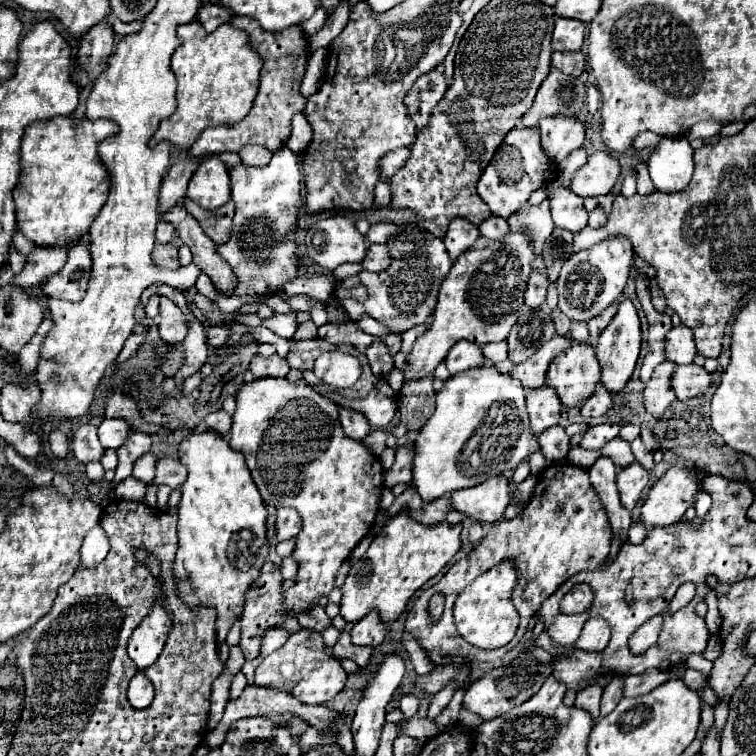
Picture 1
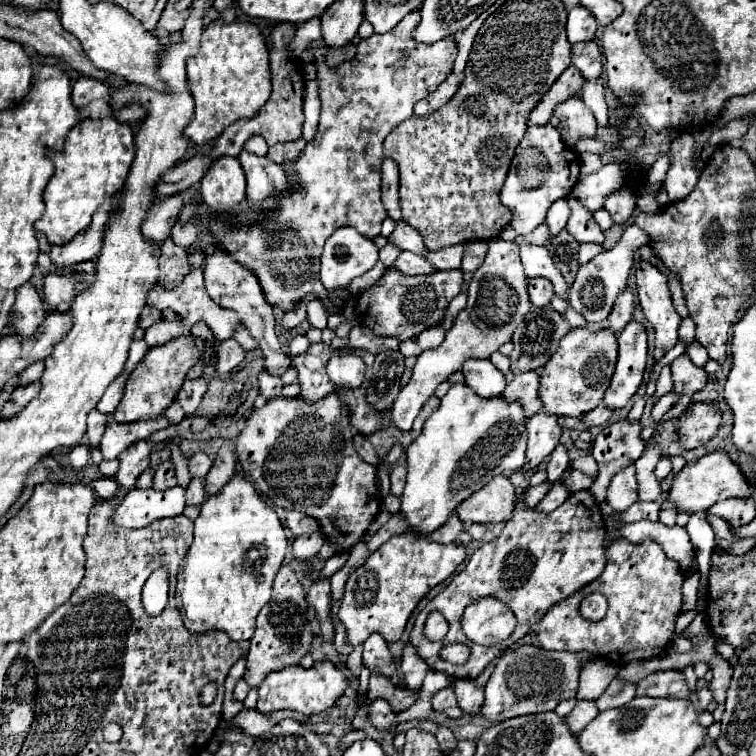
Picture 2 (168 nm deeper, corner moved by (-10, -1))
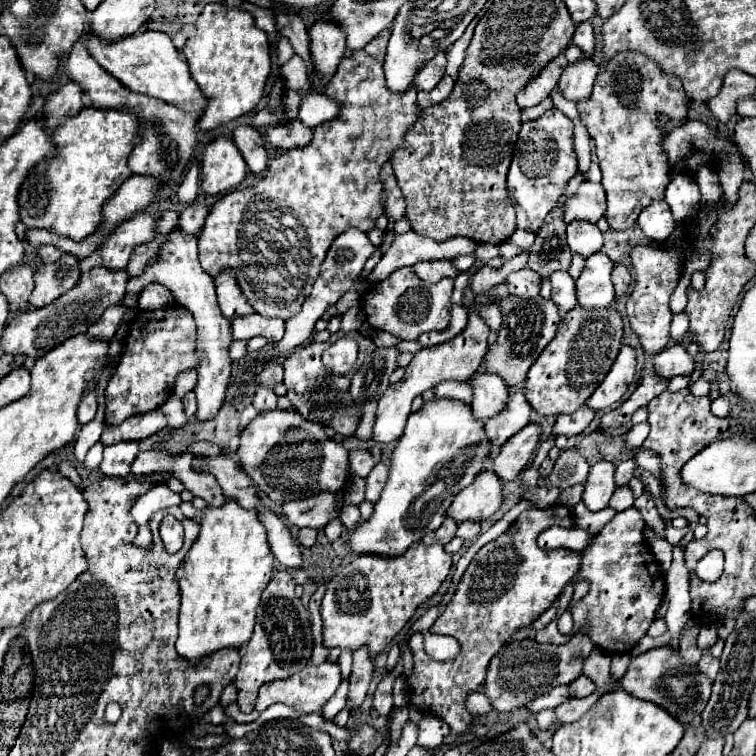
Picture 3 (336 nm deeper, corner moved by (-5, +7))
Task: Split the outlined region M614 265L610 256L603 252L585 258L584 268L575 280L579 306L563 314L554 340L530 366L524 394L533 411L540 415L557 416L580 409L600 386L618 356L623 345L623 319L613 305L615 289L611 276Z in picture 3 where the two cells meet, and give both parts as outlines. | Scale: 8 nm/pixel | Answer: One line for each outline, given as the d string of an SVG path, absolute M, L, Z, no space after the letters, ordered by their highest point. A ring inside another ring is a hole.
M603 252L585 258L585 265L575 280L579 308L587 312L605 309L615 302L615 289L611 281L614 262Z
M614 305L587 312L579 306L563 314L553 341L539 353L526 375L524 394L533 411L544 416L574 413L586 404L610 372L621 349L623 319Z

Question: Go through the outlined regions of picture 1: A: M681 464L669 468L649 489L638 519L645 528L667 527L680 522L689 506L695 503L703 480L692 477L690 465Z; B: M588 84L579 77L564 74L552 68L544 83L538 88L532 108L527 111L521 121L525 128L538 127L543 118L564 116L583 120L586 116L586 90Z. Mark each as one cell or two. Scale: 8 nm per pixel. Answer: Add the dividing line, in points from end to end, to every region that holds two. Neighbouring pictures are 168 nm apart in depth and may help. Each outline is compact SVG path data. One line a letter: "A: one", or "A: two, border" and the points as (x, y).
A: one
B: one

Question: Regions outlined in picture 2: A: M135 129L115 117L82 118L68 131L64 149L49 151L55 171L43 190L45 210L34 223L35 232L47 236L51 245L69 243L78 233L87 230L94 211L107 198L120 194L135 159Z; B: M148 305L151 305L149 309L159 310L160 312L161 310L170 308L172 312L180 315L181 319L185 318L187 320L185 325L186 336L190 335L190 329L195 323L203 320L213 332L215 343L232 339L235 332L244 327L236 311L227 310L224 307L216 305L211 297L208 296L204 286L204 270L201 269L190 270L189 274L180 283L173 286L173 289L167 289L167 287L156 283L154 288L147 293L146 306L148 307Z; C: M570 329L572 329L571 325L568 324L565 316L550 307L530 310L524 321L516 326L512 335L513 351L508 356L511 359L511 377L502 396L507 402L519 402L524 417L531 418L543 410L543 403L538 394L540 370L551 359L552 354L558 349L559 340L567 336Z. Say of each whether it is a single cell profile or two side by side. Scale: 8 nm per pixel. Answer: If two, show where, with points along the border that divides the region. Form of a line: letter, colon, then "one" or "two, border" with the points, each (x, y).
A: one
B: one
C: two, border (539, 370), (530, 369), (511, 375)

